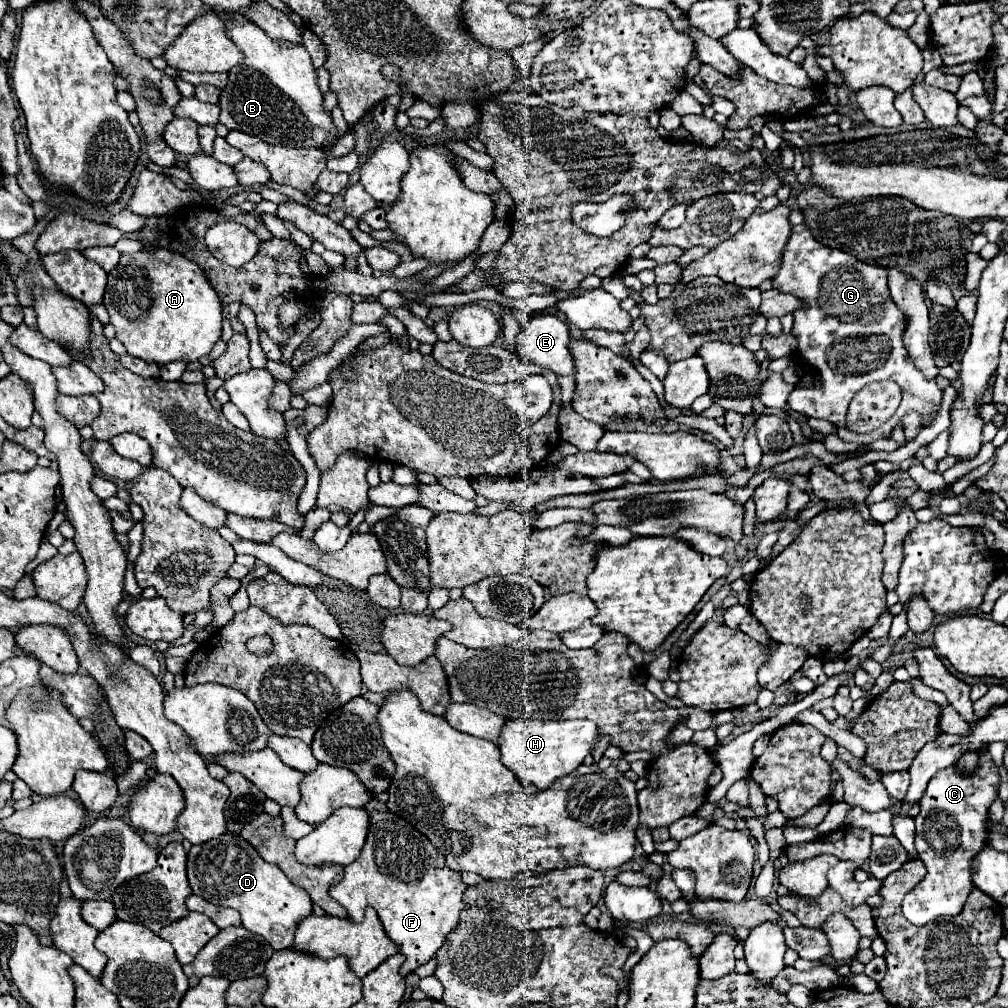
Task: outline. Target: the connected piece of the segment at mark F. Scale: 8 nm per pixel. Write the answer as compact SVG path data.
M373 810L361 856L343 868L343 880L331 888L331 896L341 902L353 922L363 920L367 906L377 910L387 936L407 958L401 966L401 974L407 976L417 966L429 962L445 936L457 926L459 912L465 908L461 898L465 888L461 874L445 866L445 858L427 836L389 810Z

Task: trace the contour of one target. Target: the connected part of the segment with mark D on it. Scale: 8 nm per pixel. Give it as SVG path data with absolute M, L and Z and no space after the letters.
M225 832L205 844L191 846L187 854L187 878L193 894L203 896L215 906L235 908L241 914L243 926L263 936L273 950L289 948L299 922L311 914L313 902L305 888L291 882L279 866L265 862L239 834Z

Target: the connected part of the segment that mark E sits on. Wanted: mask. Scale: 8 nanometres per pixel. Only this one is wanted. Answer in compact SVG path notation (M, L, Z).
M533 316L517 338L517 352L525 362L553 370L557 376L573 376L575 362L569 350L569 326L557 316Z

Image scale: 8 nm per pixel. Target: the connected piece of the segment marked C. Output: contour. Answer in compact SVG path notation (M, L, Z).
M989 752L979 756L979 768L967 776L957 766L937 772L919 800L921 812L915 818L915 848L927 866L927 876L903 898L903 916L923 926L939 916L957 916L973 888L969 860L973 852L987 844L987 810L997 796L999 774Z

